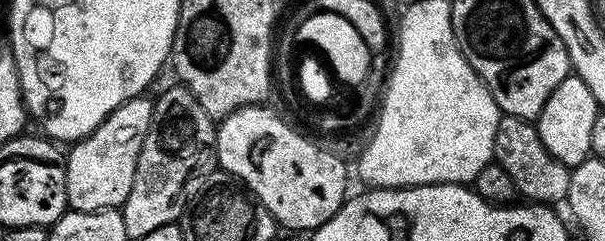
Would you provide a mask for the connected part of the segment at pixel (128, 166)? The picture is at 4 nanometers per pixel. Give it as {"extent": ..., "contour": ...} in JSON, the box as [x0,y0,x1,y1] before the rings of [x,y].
{"extent":[65,95,153,213],"contour":[[[145,95],[132,97],[124,105],[115,107],[99,123],[91,135],[76,142],[68,150],[65,165],[65,186],[68,208],[80,213],[95,209],[116,209],[124,205],[131,191],[131,179],[135,175],[135,163],[143,147],[145,132],[151,127],[153,101]]]}

